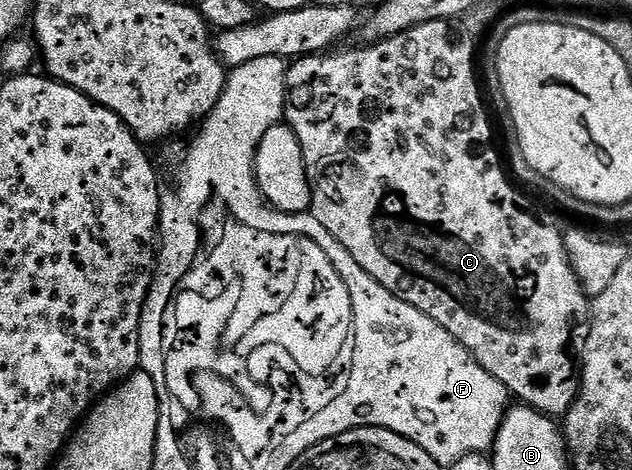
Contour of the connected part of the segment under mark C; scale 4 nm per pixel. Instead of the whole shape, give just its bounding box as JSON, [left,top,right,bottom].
[283,19,590,417]

